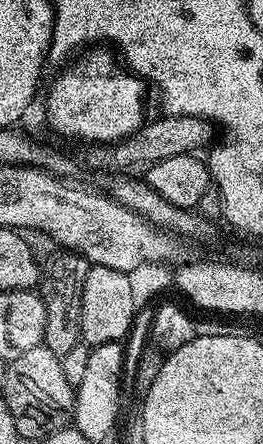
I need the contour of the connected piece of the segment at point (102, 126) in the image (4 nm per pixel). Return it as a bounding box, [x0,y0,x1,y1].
[48,46,145,146]

